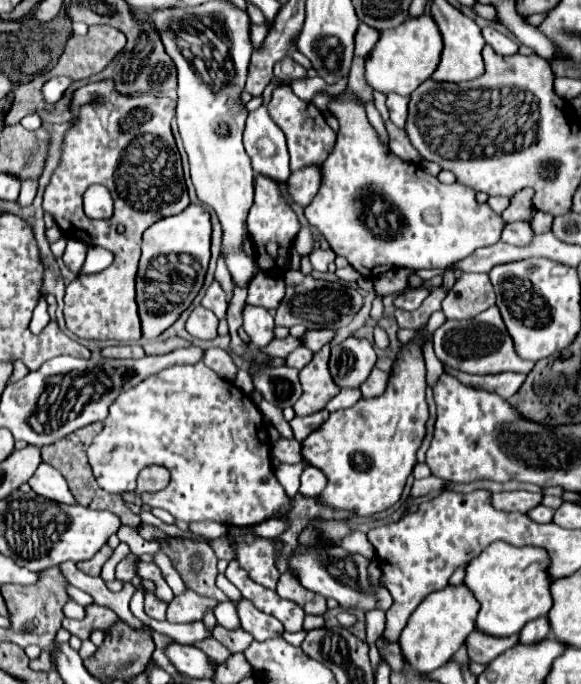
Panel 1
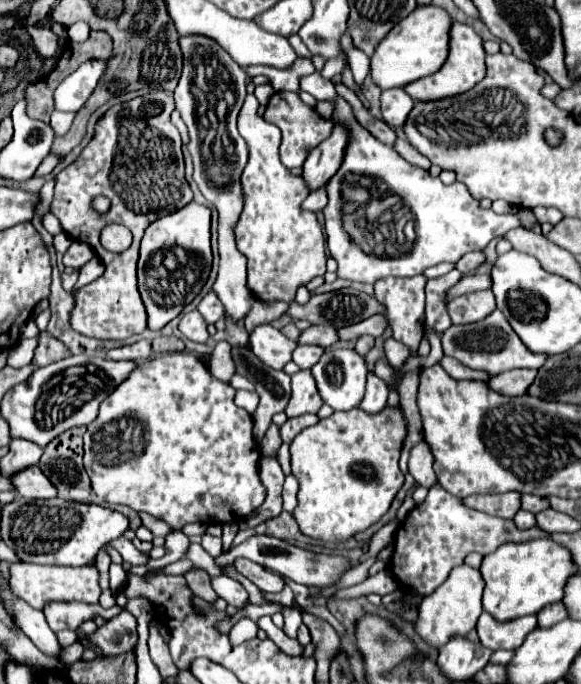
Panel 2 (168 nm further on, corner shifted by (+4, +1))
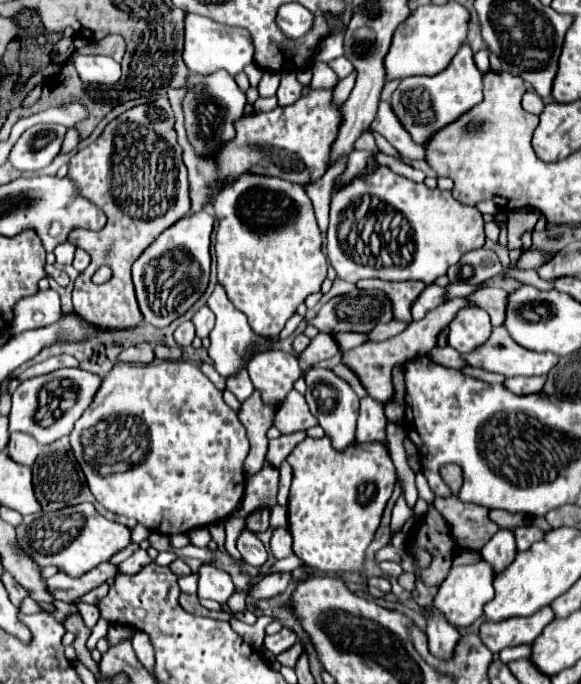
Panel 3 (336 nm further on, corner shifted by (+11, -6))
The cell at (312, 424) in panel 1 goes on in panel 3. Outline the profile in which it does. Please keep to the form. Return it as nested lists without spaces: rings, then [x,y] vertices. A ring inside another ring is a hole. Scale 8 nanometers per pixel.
[[[304,430],[278,436],[276,440],[272,440],[272,442],[268,444],[266,460],[278,468],[278,466],[280,466],[280,462],[284,462],[284,460],[286,460],[286,456],[290,454],[290,450],[292,450],[298,442],[302,442],[304,438],[306,438],[306,432],[304,432]]]

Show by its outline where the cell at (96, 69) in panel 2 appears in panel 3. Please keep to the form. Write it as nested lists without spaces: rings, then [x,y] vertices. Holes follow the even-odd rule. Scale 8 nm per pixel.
[[[78,56],[74,66],[82,82],[116,84],[120,80],[120,64],[108,56]]]

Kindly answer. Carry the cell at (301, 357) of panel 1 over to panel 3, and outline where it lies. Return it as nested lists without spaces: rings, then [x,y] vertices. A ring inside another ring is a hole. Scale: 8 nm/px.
[[[318,334],[316,338],[312,338],[312,342],[308,344],[308,348],[304,352],[298,354],[298,362],[300,362],[300,370],[304,372],[310,366],[316,366],[322,360],[328,360],[332,356],[336,356],[340,352],[340,348],[336,346],[336,342],[332,340],[330,334]]]

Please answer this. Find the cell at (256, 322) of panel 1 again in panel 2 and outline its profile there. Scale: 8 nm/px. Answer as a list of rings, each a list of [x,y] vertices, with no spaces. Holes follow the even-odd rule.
[[[271,325],[255,327],[255,331],[249,337],[249,343],[251,343],[251,351],[263,363],[267,363],[267,367],[277,371],[281,371],[291,361],[291,353],[297,347],[295,341],[287,339],[281,331],[273,329]]]

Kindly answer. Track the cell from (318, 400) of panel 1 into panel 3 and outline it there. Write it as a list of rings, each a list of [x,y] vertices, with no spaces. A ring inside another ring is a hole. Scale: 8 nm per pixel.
[[[290,390],[288,396],[284,398],[284,402],[280,404],[278,412],[276,412],[274,424],[276,426],[280,424],[282,434],[290,434],[296,430],[308,430],[308,428],[316,426],[318,422],[314,418],[314,414],[310,412],[304,396],[296,390]]]

